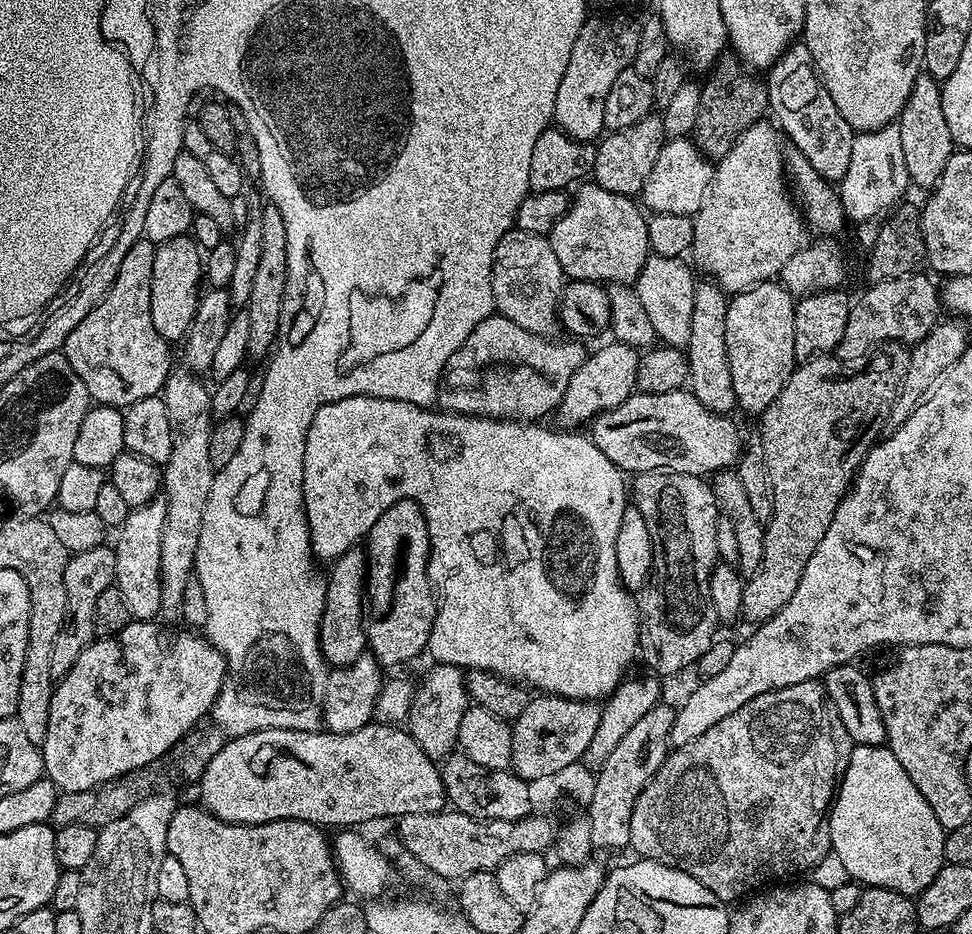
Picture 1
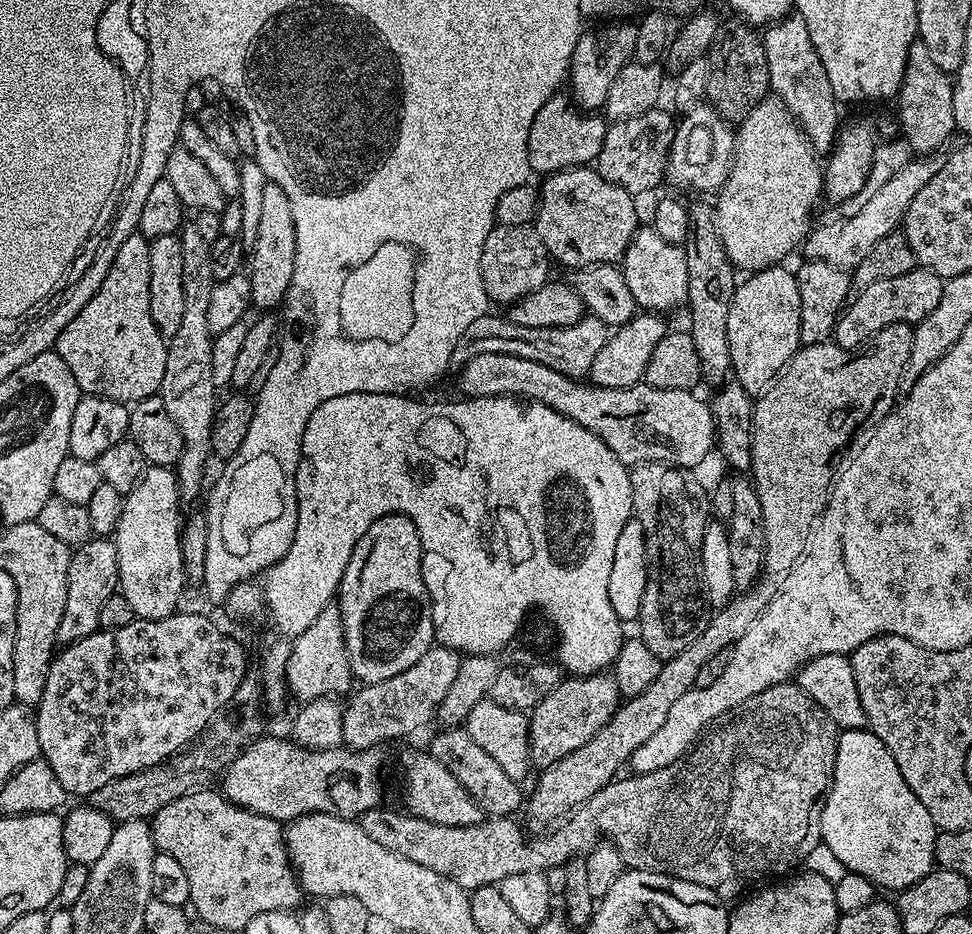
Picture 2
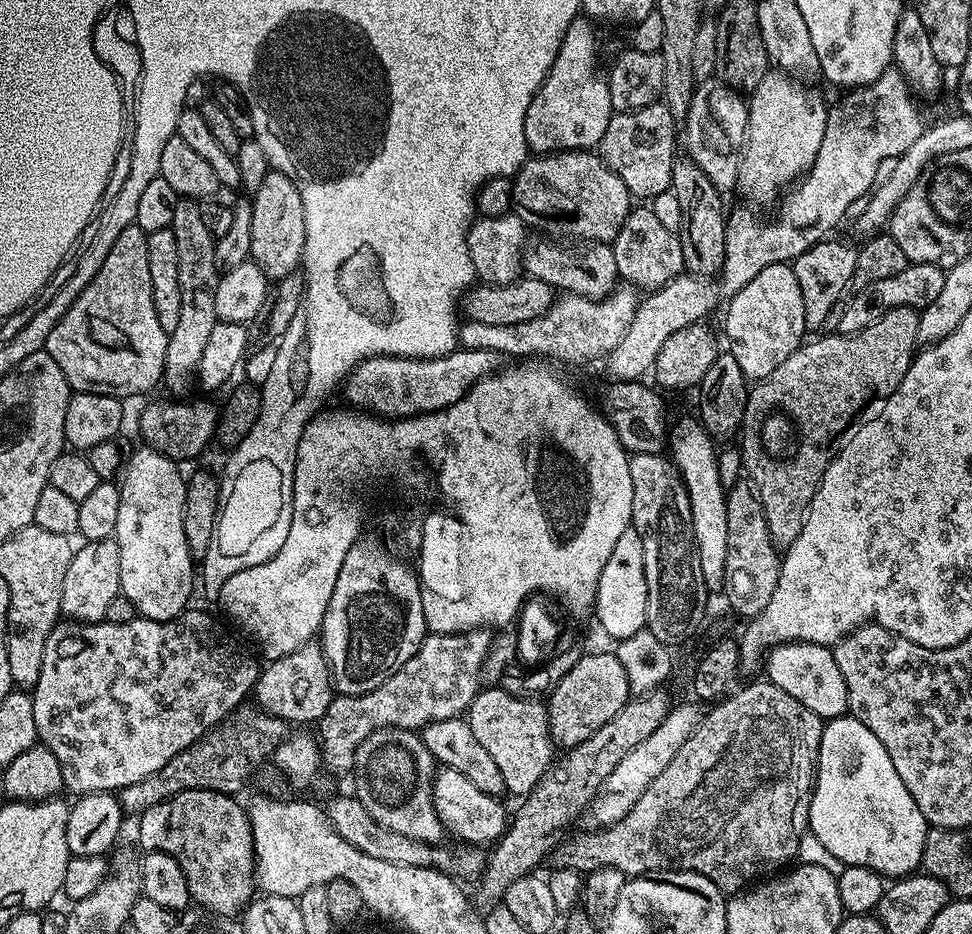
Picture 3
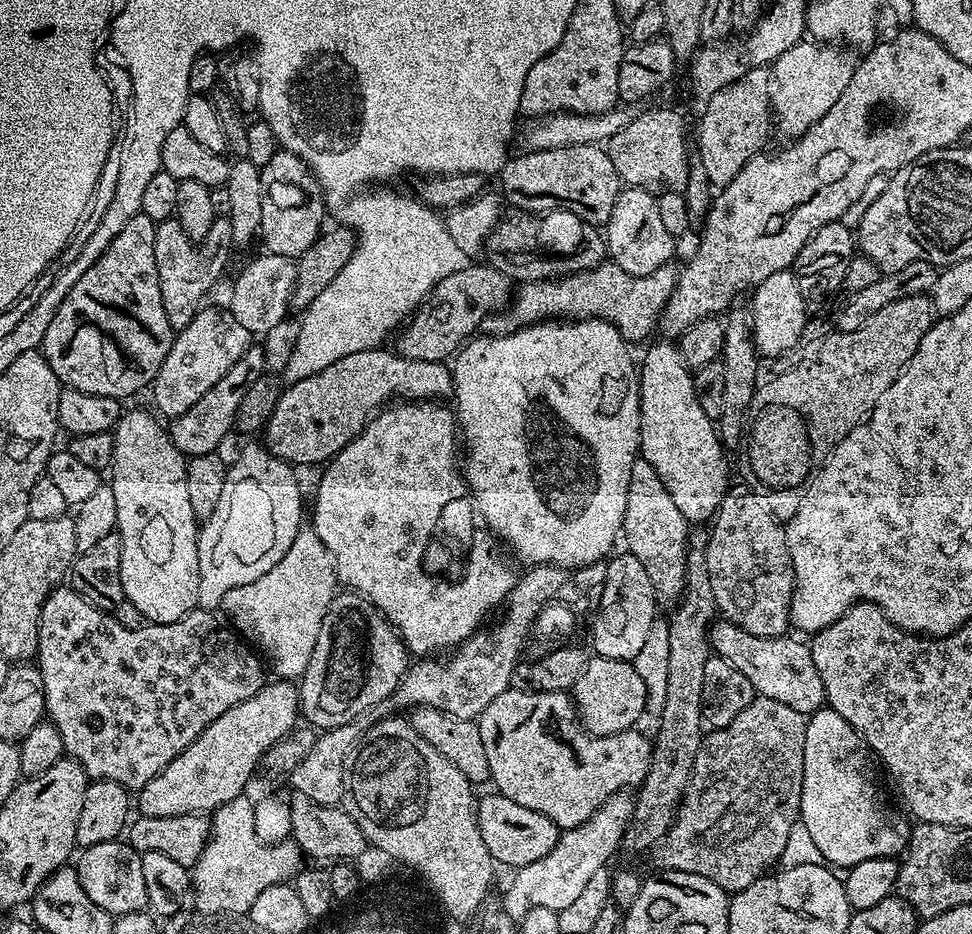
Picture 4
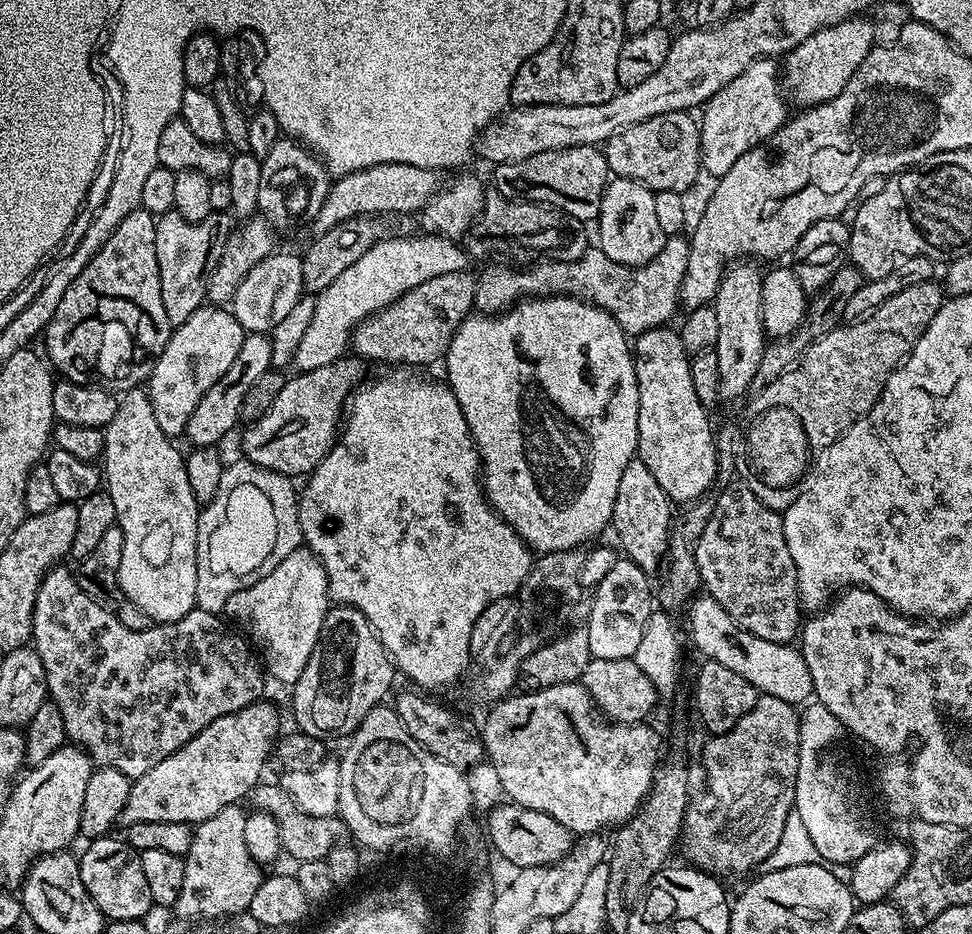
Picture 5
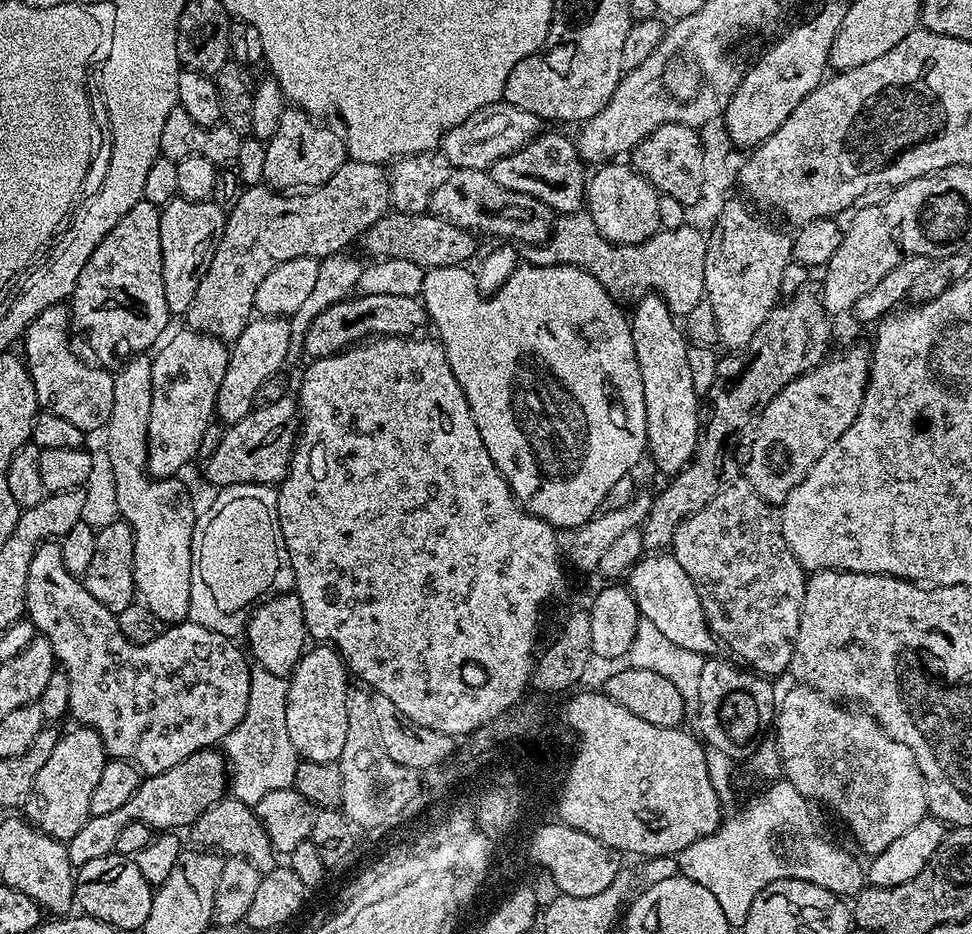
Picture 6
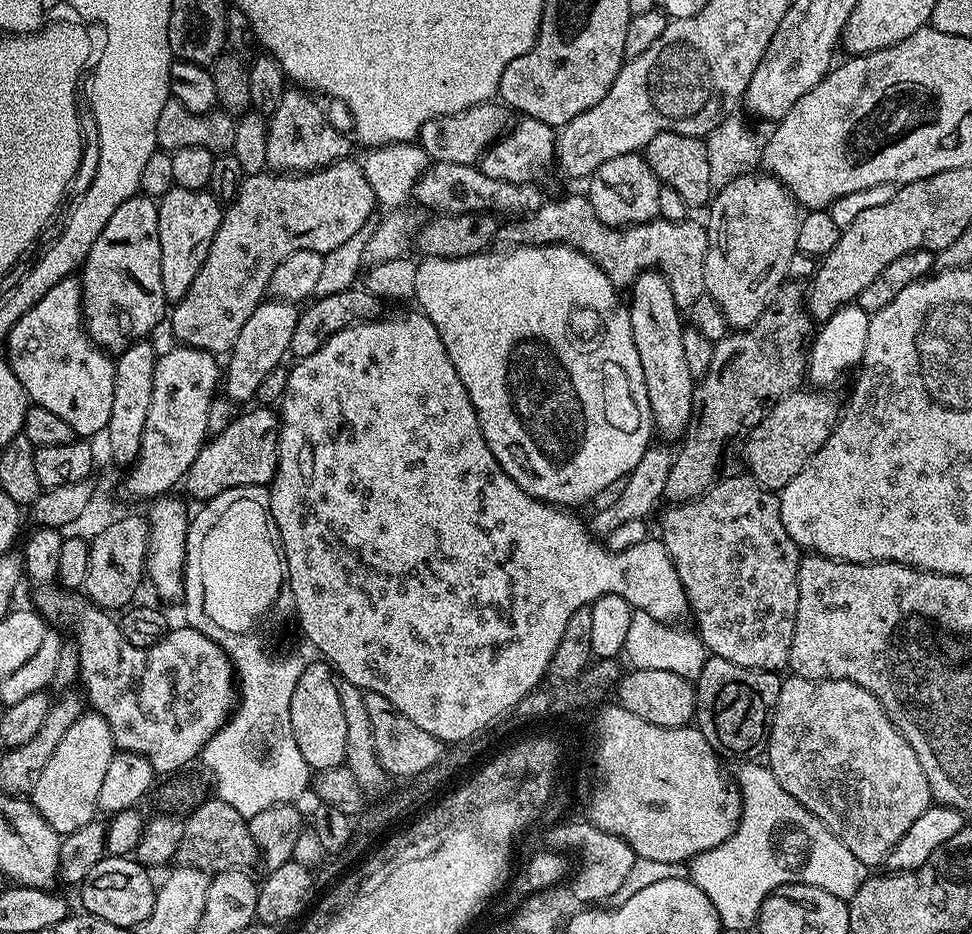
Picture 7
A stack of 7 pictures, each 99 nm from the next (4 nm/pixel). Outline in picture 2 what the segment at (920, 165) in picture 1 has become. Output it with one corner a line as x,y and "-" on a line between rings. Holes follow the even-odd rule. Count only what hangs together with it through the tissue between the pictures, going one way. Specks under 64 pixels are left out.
918,40
914,41
907,52
906,70
896,95
901,137
911,153
925,156
939,151
950,134
955,133
953,83
951,75
940,70
931,60
926,46

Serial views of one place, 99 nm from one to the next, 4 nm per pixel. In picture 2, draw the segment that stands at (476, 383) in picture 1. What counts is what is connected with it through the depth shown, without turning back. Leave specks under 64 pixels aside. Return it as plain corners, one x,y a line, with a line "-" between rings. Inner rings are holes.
486,314
470,322
466,334
462,334
462,338
458,338
458,346
454,346
451,359
453,365
463,365
464,361
478,354
505,352
515,356
529,356
534,362
542,362
542,366
550,366
550,370
556,370
566,376
584,378
591,373
594,358
598,358
598,350
606,346
610,335
608,325
591,314
585,315
584,319
576,324
561,328
518,326
503,315
492,315

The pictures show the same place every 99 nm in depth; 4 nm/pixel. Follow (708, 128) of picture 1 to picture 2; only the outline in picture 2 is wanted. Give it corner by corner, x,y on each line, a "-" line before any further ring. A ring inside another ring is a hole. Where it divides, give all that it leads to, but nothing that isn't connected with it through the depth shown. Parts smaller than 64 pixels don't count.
743,18
732,19
736,20
721,19
712,47
706,53
710,62
706,100
725,120
739,122
769,95
770,74
761,33

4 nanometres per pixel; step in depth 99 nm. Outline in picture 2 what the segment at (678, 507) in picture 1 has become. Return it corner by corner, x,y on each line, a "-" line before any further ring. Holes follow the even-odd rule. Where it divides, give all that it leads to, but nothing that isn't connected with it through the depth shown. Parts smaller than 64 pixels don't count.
638,464
631,469
632,478
632,511
634,519
642,522
642,530
646,534
646,558
648,559
648,577
646,578
646,594
642,598
642,606
640,607
640,614
638,617
638,625
640,624
640,632
638,632
638,639
646,642
646,646
650,646
650,650
654,654
658,654
661,661
666,661
674,654
678,654
678,650
686,650
686,646
690,646
690,642
694,642
694,638
698,638
698,634
702,634
708,625
708,617
710,609
708,601
704,598
704,579
702,578
702,554
700,553
700,541
695,535
691,536
688,533
688,527
691,524
699,525
700,520
700,500
692,493
690,485
684,481
685,473
681,469
672,467
671,464

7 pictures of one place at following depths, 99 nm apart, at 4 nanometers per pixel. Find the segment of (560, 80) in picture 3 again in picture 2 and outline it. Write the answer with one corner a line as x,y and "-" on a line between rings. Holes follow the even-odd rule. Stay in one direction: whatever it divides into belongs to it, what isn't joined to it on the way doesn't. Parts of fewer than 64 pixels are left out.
567,95
550,97
546,106
534,114
528,139
528,167
533,173
551,174
567,168
583,168
591,165
602,150
604,135
608,129
605,117
585,112
576,107

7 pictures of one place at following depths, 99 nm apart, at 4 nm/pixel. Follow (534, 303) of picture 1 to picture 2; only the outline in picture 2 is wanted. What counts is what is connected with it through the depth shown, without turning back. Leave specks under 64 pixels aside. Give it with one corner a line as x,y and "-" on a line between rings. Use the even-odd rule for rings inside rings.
501,224
493,228
482,246
480,259
480,273
489,301
496,303
497,300
498,303
504,304
503,306
511,306
526,294
538,290
549,283
548,264
550,265
550,257
535,227
527,224
522,226

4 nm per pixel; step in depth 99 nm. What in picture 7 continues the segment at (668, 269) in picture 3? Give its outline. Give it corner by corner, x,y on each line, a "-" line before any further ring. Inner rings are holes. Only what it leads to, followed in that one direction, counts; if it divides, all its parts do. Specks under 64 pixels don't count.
631,152
610,158
610,162
602,162
587,184
586,195
590,206
594,206
594,214
598,214
598,218
610,226
623,228
630,224
644,224
647,220
659,217
658,194
662,185
654,170
650,170
644,161
643,155

